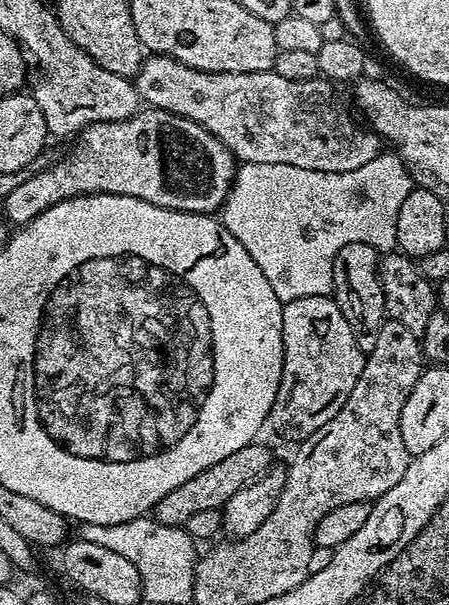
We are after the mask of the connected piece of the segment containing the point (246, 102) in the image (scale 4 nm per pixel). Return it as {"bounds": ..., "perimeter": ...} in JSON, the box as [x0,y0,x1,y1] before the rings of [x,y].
{"bounds":[133,54,381,172],"perimeter":[[[151,54],[144,59],[133,83],[140,101],[152,108],[160,108],[178,116],[189,118],[205,130],[209,130],[243,164],[284,164],[301,166],[301,170],[318,172],[348,172],[365,166],[373,158],[381,155],[381,137],[371,130],[362,132],[351,121],[351,116],[343,112],[335,97],[332,81],[322,78],[293,82],[281,78],[274,70],[270,72],[206,72],[193,66],[185,66],[171,56]]]}

